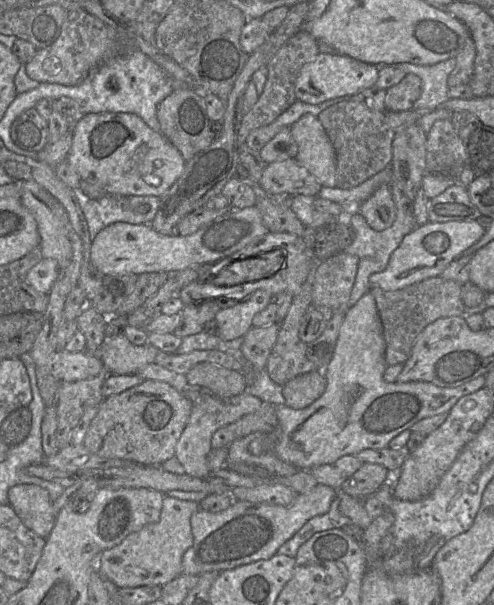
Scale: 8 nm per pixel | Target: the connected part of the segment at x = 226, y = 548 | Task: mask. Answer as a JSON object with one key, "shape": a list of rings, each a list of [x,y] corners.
{"shape":[[[318,484],[306,493],[298,494],[288,506],[251,503],[248,501],[234,501],[225,510],[211,513],[200,508],[191,515],[191,529],[193,544],[182,558],[182,574],[199,576],[210,571],[225,571],[258,560],[267,560],[277,554],[278,548],[294,536],[311,518],[327,513],[338,490],[326,485]]]}

